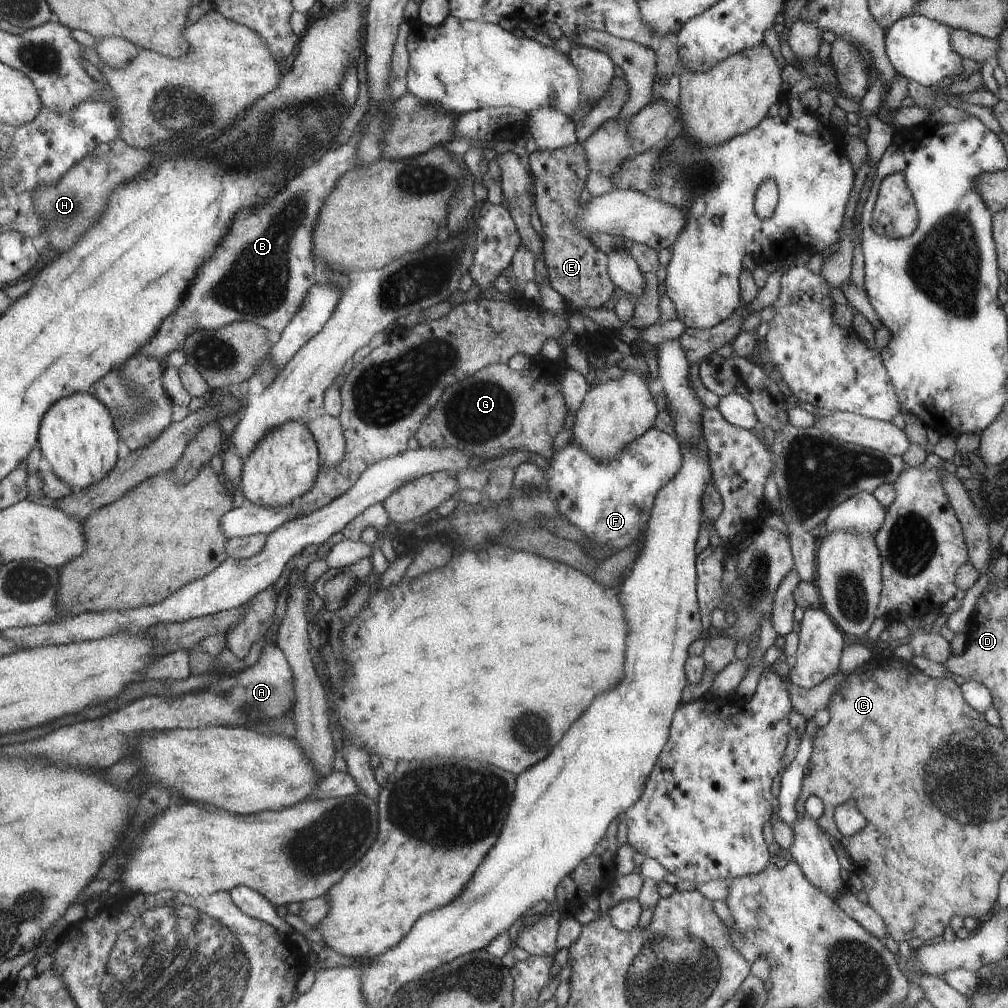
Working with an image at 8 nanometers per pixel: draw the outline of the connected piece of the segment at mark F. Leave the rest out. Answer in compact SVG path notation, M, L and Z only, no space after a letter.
M653 426L645 434L628 442L616 459L608 463L598 463L583 447L578 447L569 440L564 448L551 456L549 468L544 470L544 478L548 481L561 518L566 518L597 544L609 544L617 551L644 534L657 492L672 480L683 462L680 447L675 436L669 436Z

